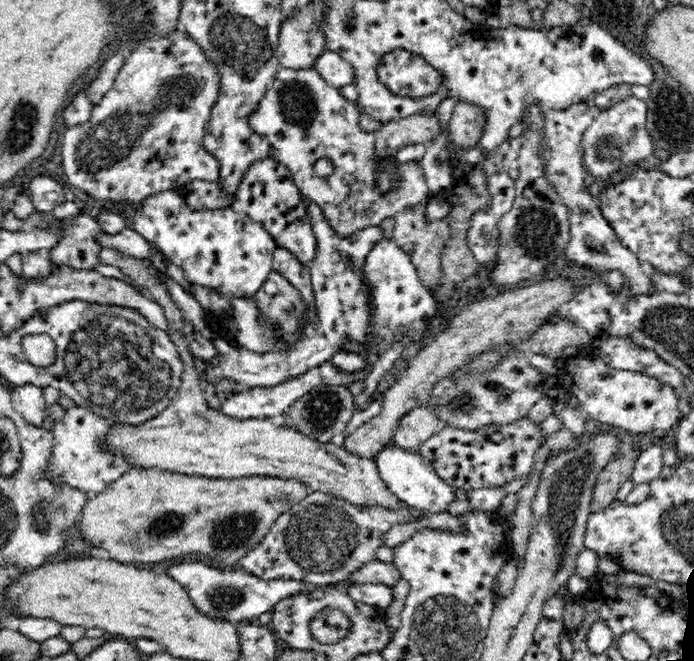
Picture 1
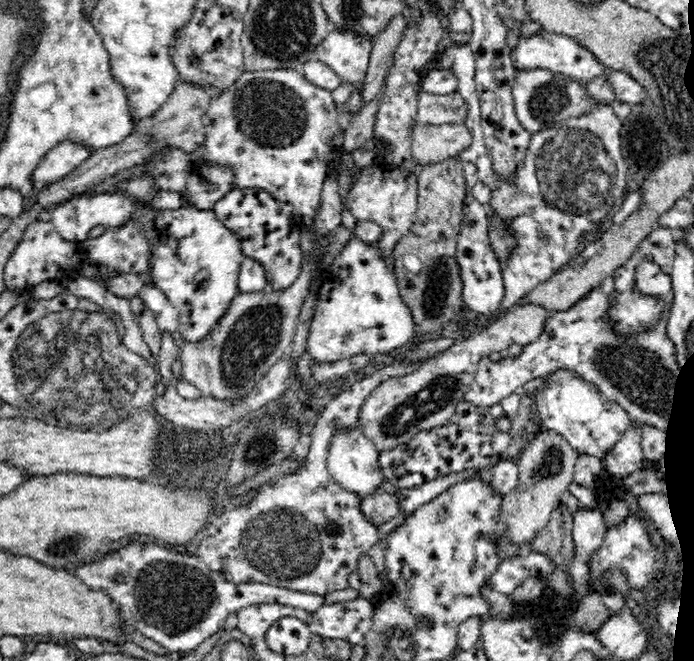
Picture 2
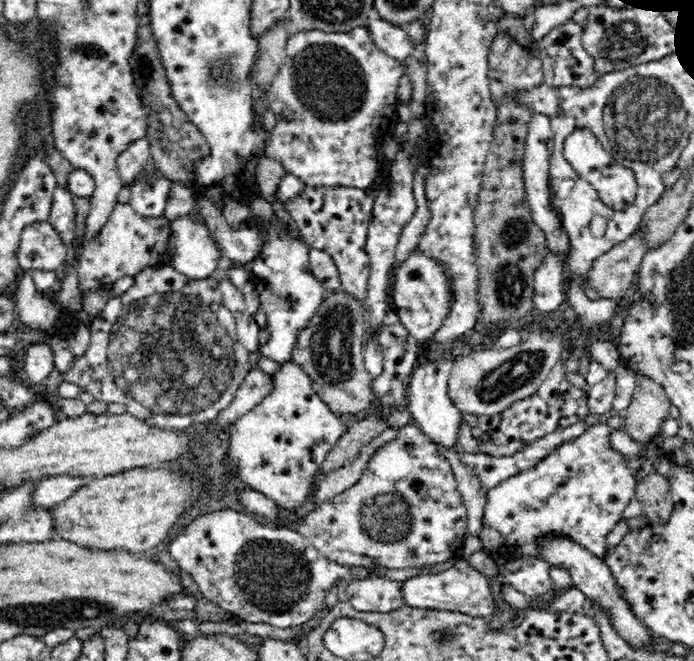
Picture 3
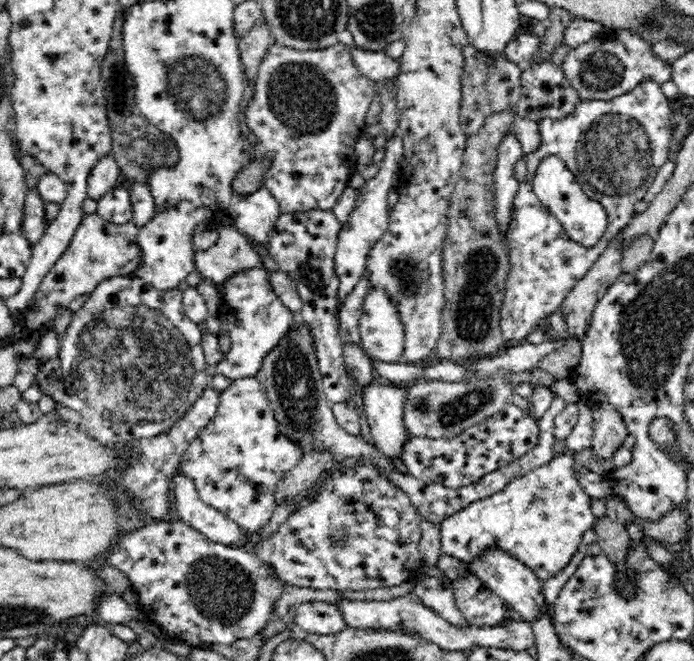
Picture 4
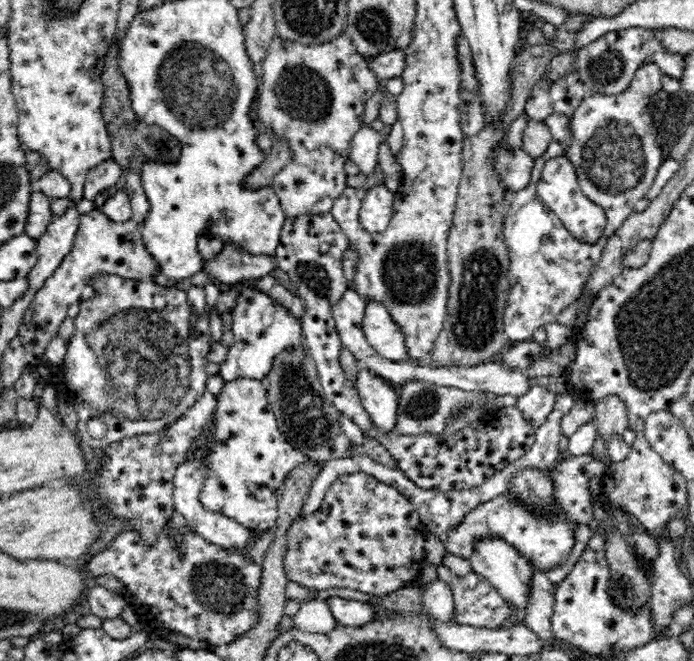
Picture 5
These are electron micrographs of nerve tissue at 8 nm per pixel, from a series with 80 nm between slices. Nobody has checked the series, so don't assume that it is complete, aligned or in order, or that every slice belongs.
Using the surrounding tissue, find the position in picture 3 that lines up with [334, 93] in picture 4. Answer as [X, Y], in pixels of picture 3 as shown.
[362, 72]

